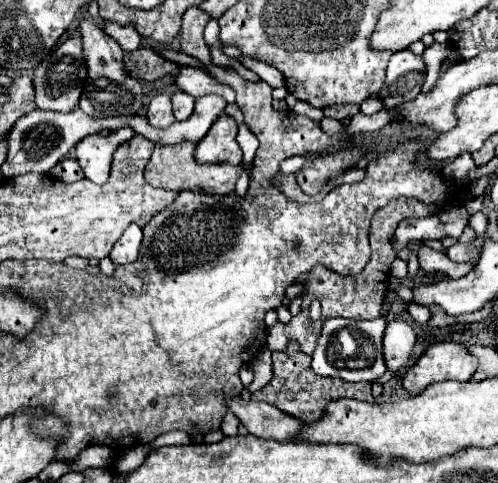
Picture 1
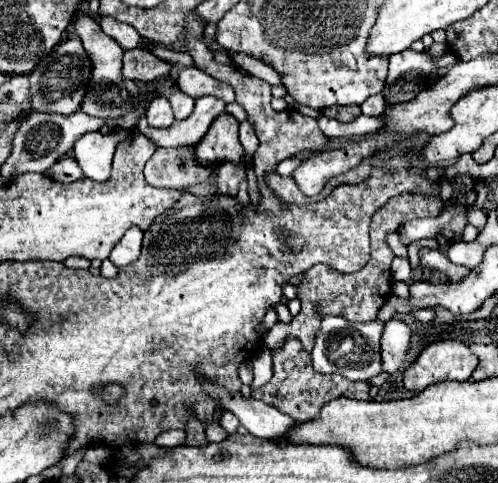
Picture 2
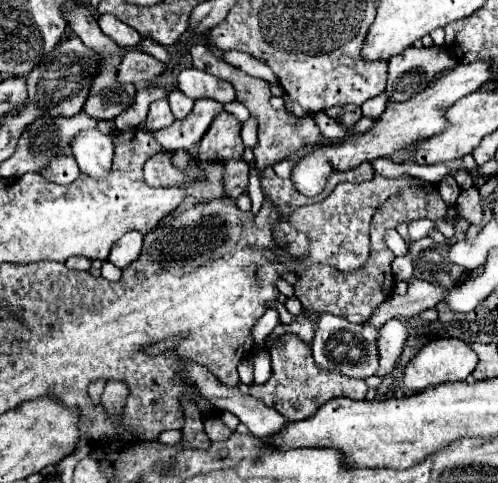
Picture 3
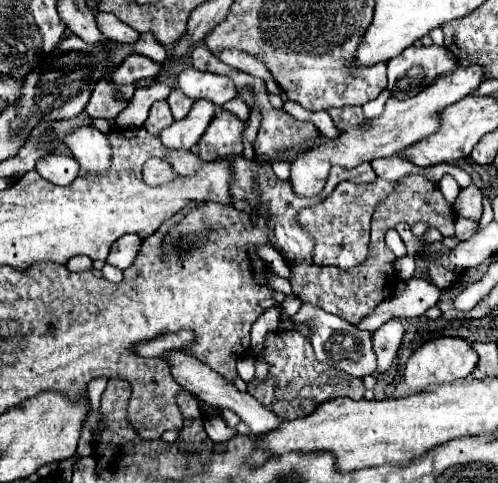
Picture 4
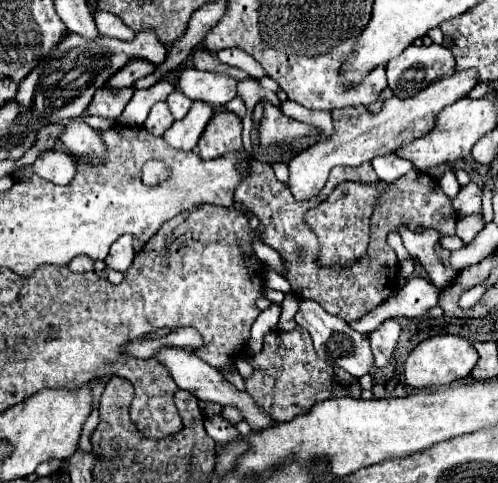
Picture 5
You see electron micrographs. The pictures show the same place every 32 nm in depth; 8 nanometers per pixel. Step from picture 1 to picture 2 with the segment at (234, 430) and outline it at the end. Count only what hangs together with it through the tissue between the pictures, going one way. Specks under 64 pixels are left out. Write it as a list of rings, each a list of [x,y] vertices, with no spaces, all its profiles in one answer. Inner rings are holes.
[[[225,411],[221,418],[220,424],[230,435],[232,435],[237,432],[240,422],[233,413]]]

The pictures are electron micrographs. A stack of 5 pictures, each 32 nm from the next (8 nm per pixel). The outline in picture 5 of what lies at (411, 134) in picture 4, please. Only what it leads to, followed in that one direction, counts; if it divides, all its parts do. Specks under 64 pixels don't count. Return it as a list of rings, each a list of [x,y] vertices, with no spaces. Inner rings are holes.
[[[456,70],[452,76],[446,76],[442,80],[432,82],[428,88],[420,90],[412,98],[386,98],[384,106],[378,114],[368,114],[364,106],[346,106],[340,110],[330,110],[334,120],[334,134],[330,138],[324,138],[310,146],[308,150],[300,152],[296,158],[290,160],[290,180],[288,186],[298,200],[314,198],[326,184],[328,174],[334,166],[360,166],[362,162],[370,162],[376,156],[394,154],[404,144],[414,142],[416,138],[422,138],[424,134],[432,132],[436,126],[436,118],[448,104],[454,104],[456,100],[464,98],[476,84],[478,84],[478,70]]]

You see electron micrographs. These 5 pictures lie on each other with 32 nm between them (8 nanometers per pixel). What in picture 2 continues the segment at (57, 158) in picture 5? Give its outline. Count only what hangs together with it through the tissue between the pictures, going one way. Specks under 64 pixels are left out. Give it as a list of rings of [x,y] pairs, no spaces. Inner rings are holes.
[[[60,158],[48,172],[48,176],[56,182],[62,182],[62,184],[70,184],[70,182],[76,182],[82,178],[82,172],[80,172],[80,166],[76,164],[74,158]]]

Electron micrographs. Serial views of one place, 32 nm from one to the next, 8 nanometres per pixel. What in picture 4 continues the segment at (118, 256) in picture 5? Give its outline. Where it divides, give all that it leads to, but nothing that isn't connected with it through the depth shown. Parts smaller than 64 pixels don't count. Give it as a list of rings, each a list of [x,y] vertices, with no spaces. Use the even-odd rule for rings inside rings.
[[[124,234],[120,240],[116,240],[112,244],[106,262],[124,270],[134,262],[134,258],[140,252],[140,246],[142,246],[142,240],[140,240],[138,234]]]

